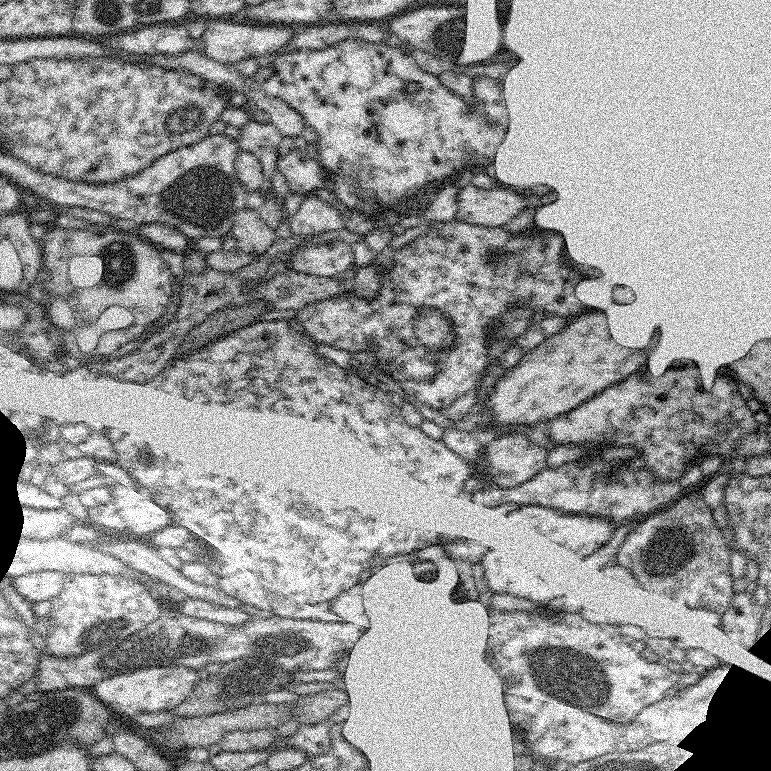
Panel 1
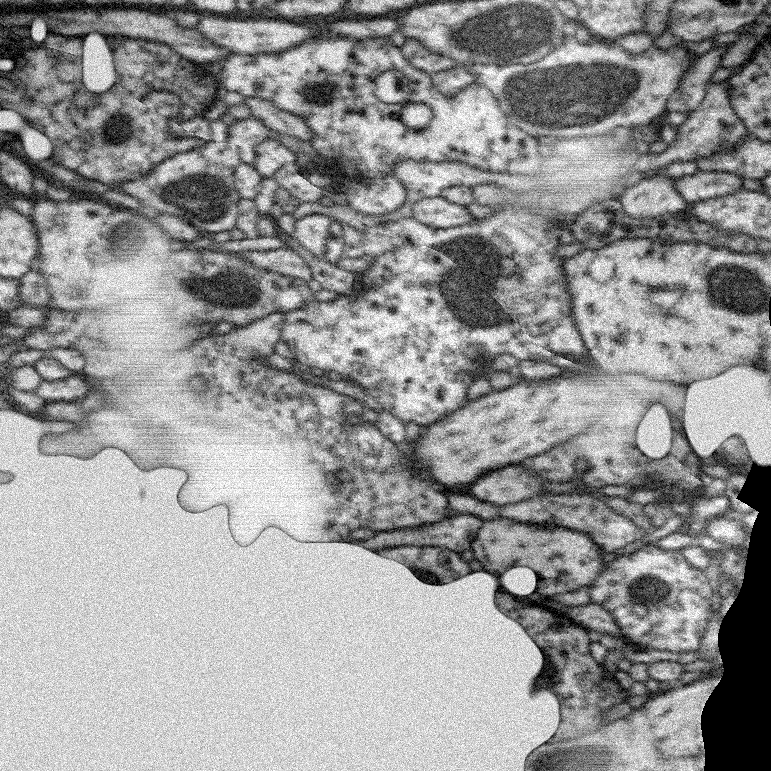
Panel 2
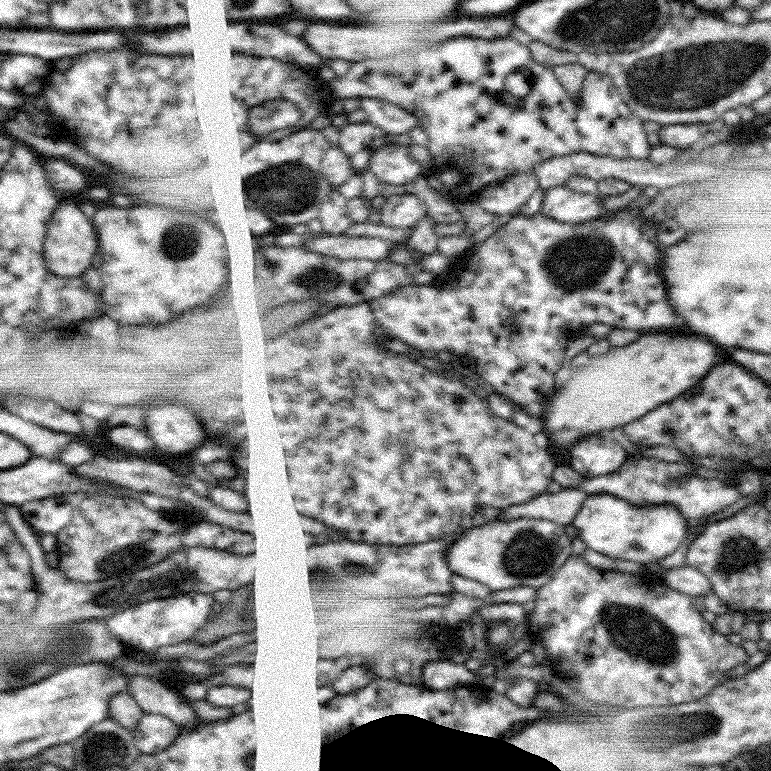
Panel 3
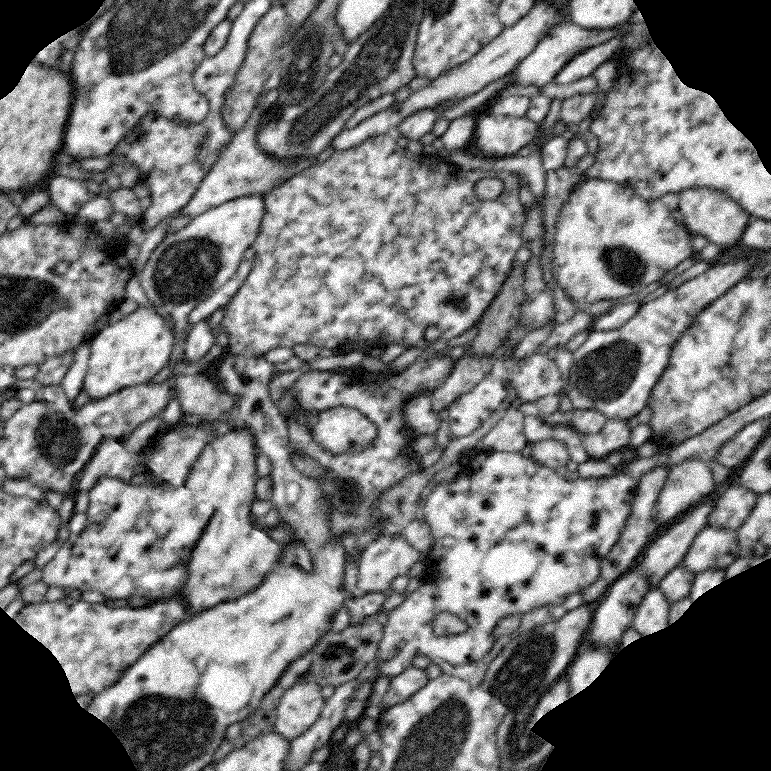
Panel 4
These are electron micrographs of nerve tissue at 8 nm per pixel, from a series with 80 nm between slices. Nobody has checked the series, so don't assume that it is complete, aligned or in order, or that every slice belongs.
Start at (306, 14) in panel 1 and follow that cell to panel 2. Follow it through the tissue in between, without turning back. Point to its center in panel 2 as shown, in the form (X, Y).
(318, 0)

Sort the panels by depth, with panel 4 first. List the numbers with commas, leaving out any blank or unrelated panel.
4, 1, 3, 2

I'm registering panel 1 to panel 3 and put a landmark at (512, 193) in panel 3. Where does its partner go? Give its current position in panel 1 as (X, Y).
(418, 198)

